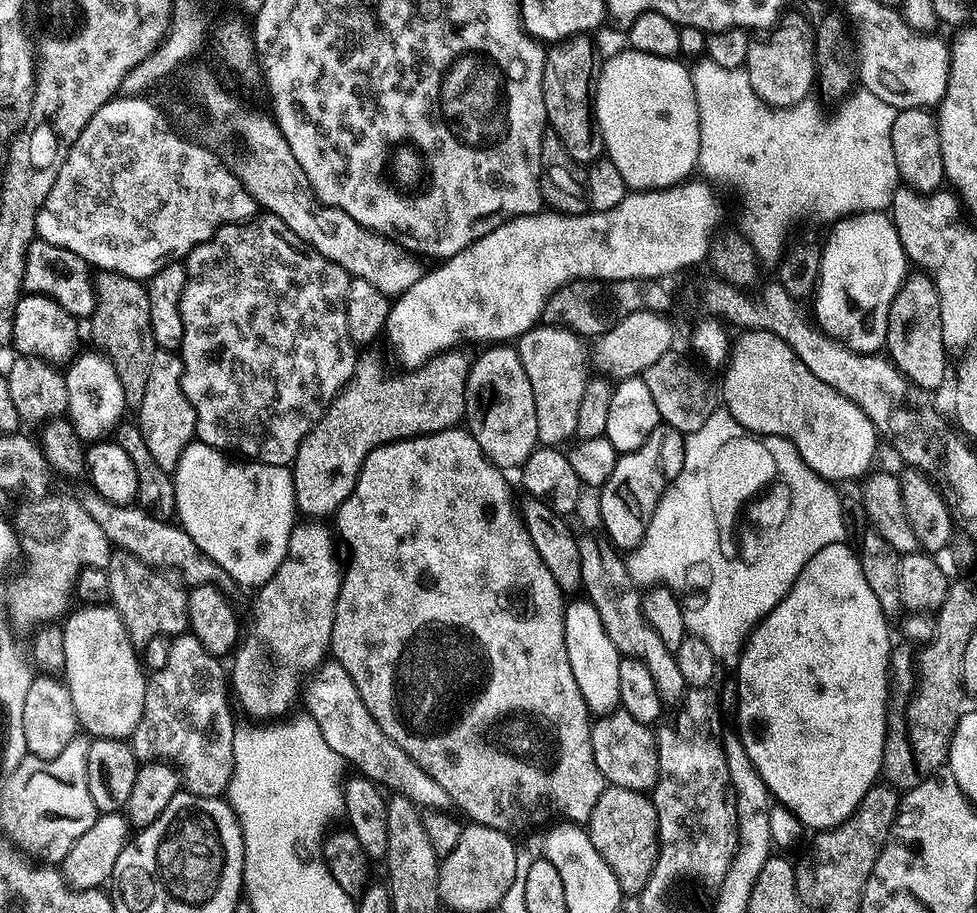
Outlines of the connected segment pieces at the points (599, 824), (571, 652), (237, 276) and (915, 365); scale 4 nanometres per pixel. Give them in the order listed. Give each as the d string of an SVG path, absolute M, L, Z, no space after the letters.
M605 787L604 793L594 802L594 810L586 825L594 850L606 858L620 889L629 897L639 897L648 881L650 870L656 861L656 808L643 792L632 789Z
M587 598L579 599L569 599L564 606L566 654L570 658L570 670L574 670L578 690L582 690L582 698L589 713L603 714L611 711L620 701L618 666L622 657L614 642L610 642L610 634L606 634L606 626L602 626L598 610Z
M260 214L238 224L224 224L206 242L192 248L186 257L186 267L188 281L180 303L184 333L178 355L184 364L182 390L186 398L190 398L190 406L194 406L196 415L195 439L221 450L240 448L239 455L252 462L291 465L292 459L298 454L302 438L306 438L306 434L310 434L312 427L324 417L324 411L332 405L334 397L344 391L345 384L356 369L358 346L352 341L346 318L346 290L350 279L348 272L302 242L302 238L298 238L298 234L294 234L286 222L271 214Z
M916 270L904 277L888 315L886 352L909 385L920 388L940 388L948 372L949 349L942 342L942 306L934 282Z

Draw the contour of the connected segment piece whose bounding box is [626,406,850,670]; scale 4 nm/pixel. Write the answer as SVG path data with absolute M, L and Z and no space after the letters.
M720 406L706 422L702 422L699 430L687 433L684 437L684 461L682 470L678 478L674 478L668 488L662 494L658 506L654 510L654 518L650 518L650 526L642 538L642 542L637 548L631 549L627 553L626 563L628 573L632 576L632 581L637 586L652 586L657 582L671 588L677 596L680 597L680 605L684 608L684 627L689 633L702 637L706 644L710 646L710 652L721 665L724 664L728 670L734 670L740 661L740 652L744 644L748 641L748 635L752 629L786 598L786 594L794 586L798 574L822 550L822 546L831 544L842 544L849 539L850 533L848 527L844 524L842 518L842 499L841 493L836 493L831 483L814 474L810 466L798 454L796 447L789 440L784 440L780 436L755 436L753 432L748 432L731 414L727 408Z

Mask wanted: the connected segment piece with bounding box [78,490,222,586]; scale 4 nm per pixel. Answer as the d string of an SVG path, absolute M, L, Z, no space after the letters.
M91 490L79 493L78 499L86 514L90 514L90 518L94 518L98 526L102 526L102 534L106 534L108 541L117 549L130 552L147 564L162 570L181 572L185 576L183 579L192 586L214 584L221 579L220 567L205 552L198 550L194 538L190 538L190 534L186 534L186 530L181 528L179 523L154 518L136 504L108 502Z

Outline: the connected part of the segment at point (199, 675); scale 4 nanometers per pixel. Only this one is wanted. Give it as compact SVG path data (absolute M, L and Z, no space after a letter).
M196 636L175 637L170 662L148 676L142 718L130 737L137 760L174 761L182 771L183 787L195 796L223 797L234 774L234 734L238 724L232 721L230 680L225 665L223 668L220 664L221 657L210 655Z

